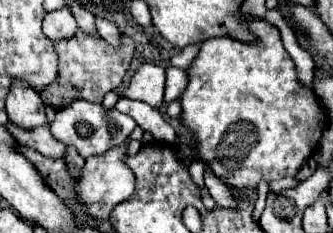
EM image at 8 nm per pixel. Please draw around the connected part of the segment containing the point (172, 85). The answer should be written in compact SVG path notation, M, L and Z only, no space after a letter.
M167 66L165 68L167 74L167 82L165 82L165 104L179 100L179 96L183 94L185 86L187 86L187 74L181 68L175 66Z

